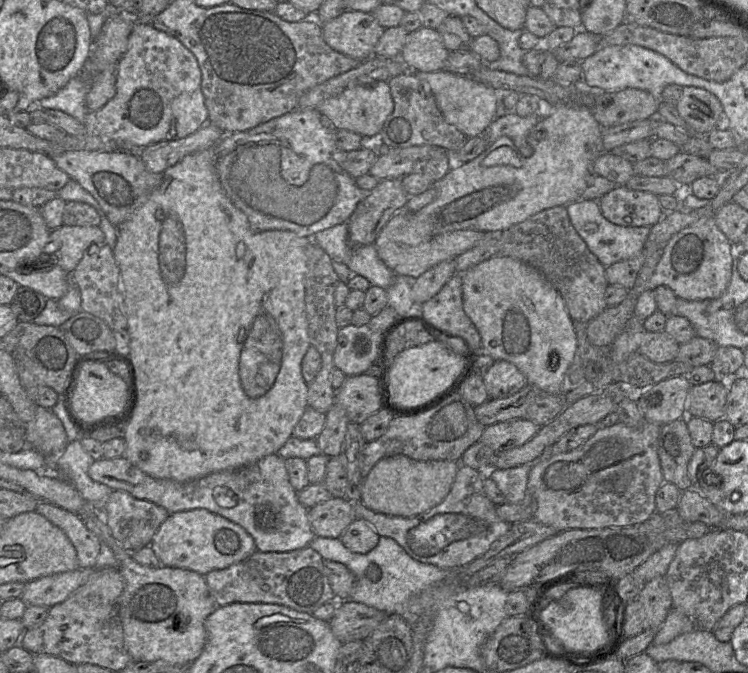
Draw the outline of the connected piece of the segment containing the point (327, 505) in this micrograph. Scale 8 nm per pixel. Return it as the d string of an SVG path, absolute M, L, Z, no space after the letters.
M331 498L310 508L308 519L316 537L340 538L356 516L347 499Z

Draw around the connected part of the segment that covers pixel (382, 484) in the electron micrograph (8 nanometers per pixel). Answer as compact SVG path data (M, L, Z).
M398 454L379 460L361 486L361 501L370 510L391 516L413 517L438 505L449 493L459 461L418 461Z

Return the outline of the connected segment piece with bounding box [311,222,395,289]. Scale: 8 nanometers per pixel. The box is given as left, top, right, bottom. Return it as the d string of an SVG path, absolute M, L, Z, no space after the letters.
M345 222L317 232L311 240L331 257L333 268L340 281L347 283L353 274L359 274L367 278L371 285L384 289L390 287L395 281L395 274L380 259L374 243L351 248L347 243L347 236L348 225Z

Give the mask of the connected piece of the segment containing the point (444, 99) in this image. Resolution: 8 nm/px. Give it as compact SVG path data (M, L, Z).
M446 70L417 74L420 74L420 79L428 84L447 123L456 127L467 138L485 134L489 125L496 118L499 92L466 76Z

